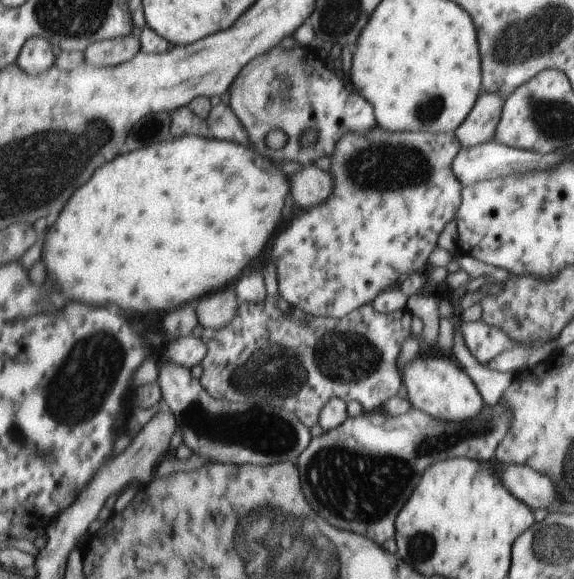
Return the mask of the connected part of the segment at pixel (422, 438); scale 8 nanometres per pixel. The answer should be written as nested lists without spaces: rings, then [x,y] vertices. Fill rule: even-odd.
[[[498,400],[492,408],[484,406],[481,414],[468,422],[444,422],[436,420],[430,414],[416,408],[402,416],[390,416],[384,410],[365,412],[355,417],[348,417],[338,428],[314,437],[314,446],[304,450],[298,458],[297,467],[302,490],[310,502],[314,502],[314,510],[322,512],[320,516],[330,518],[332,526],[348,530],[354,534],[365,536],[382,546],[386,540],[395,538],[395,522],[398,512],[410,498],[410,490],[416,488],[422,474],[437,461],[450,458],[470,458],[470,460],[496,459],[498,445],[510,432],[512,412]]]

